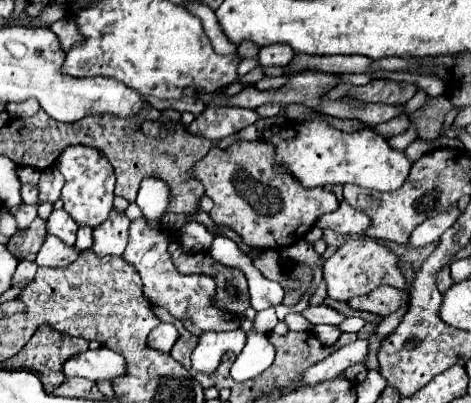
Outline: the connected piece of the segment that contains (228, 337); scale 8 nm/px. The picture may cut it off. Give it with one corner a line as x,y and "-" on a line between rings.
242,329
230,332
206,332
200,335
200,343
192,353
192,367
196,371
214,373
220,357
226,351
234,351
236,355
242,351
246,343
246,333

